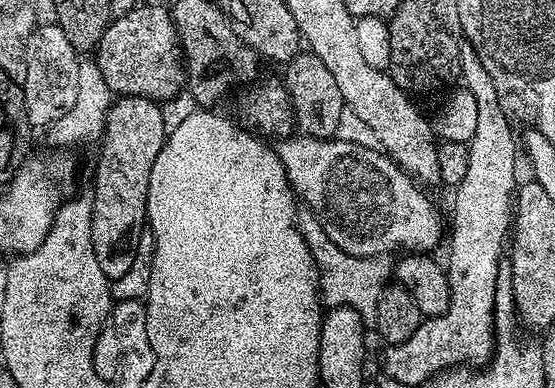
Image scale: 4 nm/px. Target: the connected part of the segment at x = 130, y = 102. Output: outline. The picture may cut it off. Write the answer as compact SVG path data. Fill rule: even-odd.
M120 97L106 109L106 124L99 142L100 158L96 161L96 182L92 185L90 196L94 255L98 255L98 267L102 267L109 282L117 281L119 277L126 275L126 271L130 271L130 267L134 267L134 259L140 251L140 238L146 233L150 167L154 167L154 159L158 159L158 151L162 151L166 136L160 108L157 102L145 97Z

